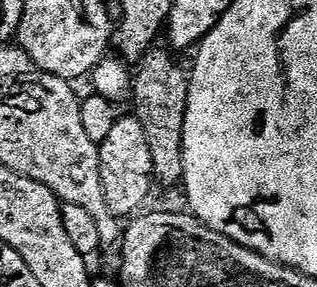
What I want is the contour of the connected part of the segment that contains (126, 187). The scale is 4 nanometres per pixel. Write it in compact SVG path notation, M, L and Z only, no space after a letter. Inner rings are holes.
M134 115L118 116L115 127L111 127L107 139L100 142L99 146L104 198L116 217L128 218L142 208L140 205L148 199L153 187L155 188L151 150L143 123Z

